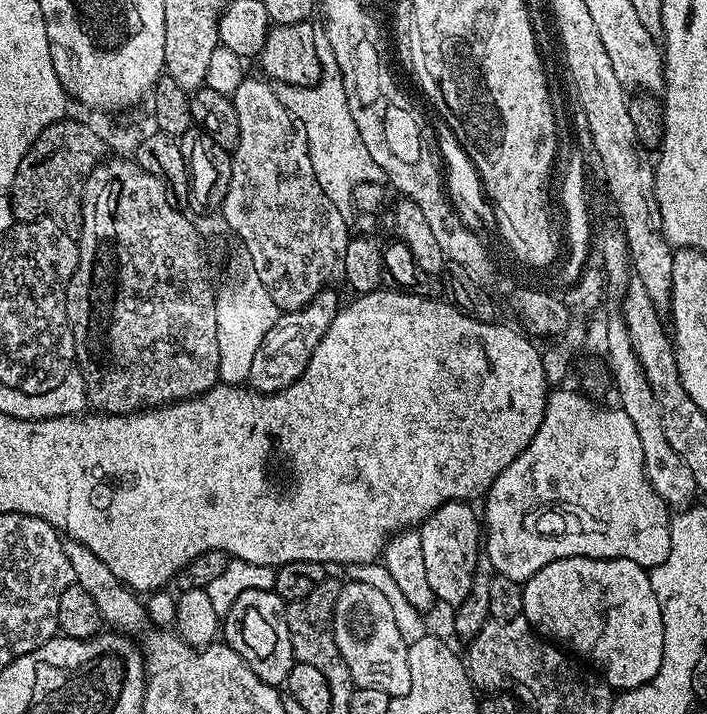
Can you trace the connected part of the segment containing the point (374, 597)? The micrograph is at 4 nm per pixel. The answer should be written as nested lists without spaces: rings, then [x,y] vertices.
[[[364,580],[341,583],[340,593],[334,602],[332,619],[334,642],[350,666],[350,674],[357,688],[370,686],[373,690],[386,690],[388,696],[401,696],[410,690],[409,641],[400,633],[396,612],[388,596],[380,588]]]

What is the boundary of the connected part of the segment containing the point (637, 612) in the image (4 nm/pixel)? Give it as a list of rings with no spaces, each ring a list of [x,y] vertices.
[[[567,556],[542,566],[542,570],[523,581],[523,586],[524,619],[530,621],[541,636],[563,646],[569,653],[585,656],[594,667],[600,668],[603,683],[614,690],[627,690],[650,682],[654,674],[658,674],[664,649],[662,610],[654,586],[650,586],[648,572],[642,566],[629,560]]]

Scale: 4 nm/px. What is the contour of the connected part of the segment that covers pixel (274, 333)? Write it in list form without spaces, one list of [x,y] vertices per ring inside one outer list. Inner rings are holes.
[[[331,290],[319,292],[306,306],[293,312],[281,312],[279,318],[270,326],[266,338],[262,338],[262,346],[258,346],[258,354],[254,354],[254,366],[250,366],[248,380],[257,392],[280,392],[290,386],[306,370],[312,352],[322,342],[322,334],[330,330],[330,322],[334,322],[336,313],[341,307],[339,300]]]

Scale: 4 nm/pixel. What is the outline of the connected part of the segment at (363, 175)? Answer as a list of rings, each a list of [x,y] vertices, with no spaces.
[[[336,72],[336,80],[323,79],[323,94],[308,96],[304,100],[304,108],[300,108],[300,127],[304,129],[310,150],[310,162],[314,166],[314,174],[318,186],[341,210],[352,208],[354,186],[362,186],[362,182],[378,182],[384,184],[386,177],[382,166],[370,158],[370,150],[366,150],[366,142],[362,142],[362,134],[358,134],[358,126],[354,126],[354,118],[346,102],[346,90],[342,82],[342,74]]]

